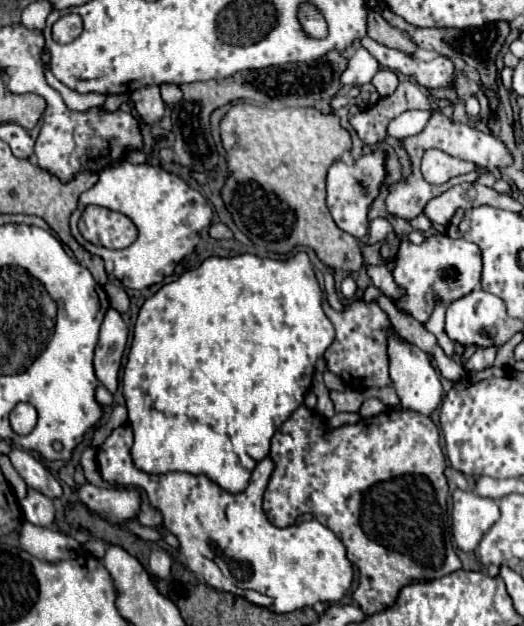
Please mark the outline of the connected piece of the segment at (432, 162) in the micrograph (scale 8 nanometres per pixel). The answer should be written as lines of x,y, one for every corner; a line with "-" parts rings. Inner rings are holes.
427,150
423,156
423,162
421,162
421,174
429,184
443,184
453,176
467,174
473,170
477,170
481,174
489,172
487,168
479,168
477,164
453,158
441,150

